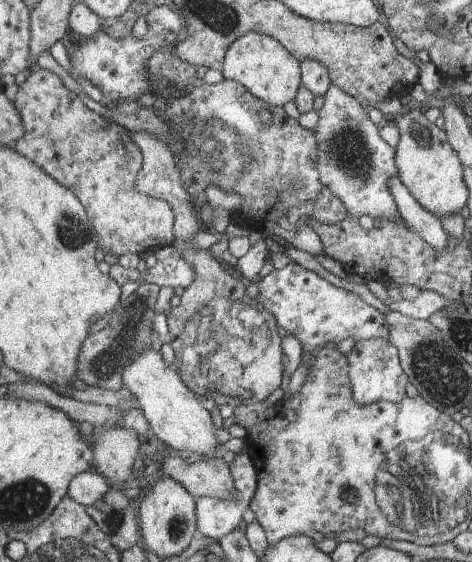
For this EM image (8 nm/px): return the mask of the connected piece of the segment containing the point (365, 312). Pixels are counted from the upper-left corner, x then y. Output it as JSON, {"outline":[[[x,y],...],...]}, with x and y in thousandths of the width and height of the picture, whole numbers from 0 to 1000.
{"outline":[[[614,466],[595,479],[581,477],[566,491],[549,496],[544,507],[549,521],[542,530],[547,530],[551,543],[559,544],[589,569],[591,580],[600,582],[608,594],[625,596],[640,609],[640,641],[648,635],[648,642],[640,642],[636,653],[621,664],[614,685],[602,692],[595,710],[606,710],[640,692],[655,665],[655,642],[663,628],[669,623],[680,623],[680,617],[695,616],[699,609],[712,614],[737,600],[744,600],[752,609],[784,601],[824,603],[826,587],[816,560],[797,546],[775,539],[763,523],[712,511],[708,504],[678,495],[667,484],[646,479],[627,466]]]}

